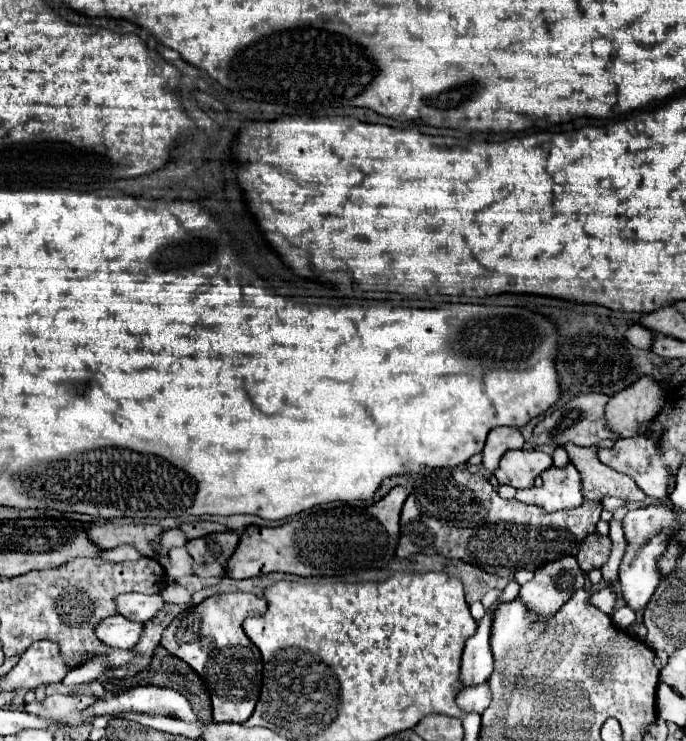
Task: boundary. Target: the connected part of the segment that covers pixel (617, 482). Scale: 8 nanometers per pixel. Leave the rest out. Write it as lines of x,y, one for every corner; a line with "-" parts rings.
602,440
600,444
594,444
588,448
580,448
576,444
564,446
570,462
576,466
576,470
582,476
584,498
602,500
606,496
618,496
618,498
626,498
630,502
642,502
646,498
646,494
642,494
642,490
630,476
620,474
598,460
598,450
612,448
612,446
614,446
612,440

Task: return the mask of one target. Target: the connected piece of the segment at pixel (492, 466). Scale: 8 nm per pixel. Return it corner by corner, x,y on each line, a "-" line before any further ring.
494,428
488,434
486,446
482,450
482,466
488,470
488,474
494,474
498,470
498,462
500,458
508,452
508,450
518,450
524,446
524,438
520,434
520,430
516,428

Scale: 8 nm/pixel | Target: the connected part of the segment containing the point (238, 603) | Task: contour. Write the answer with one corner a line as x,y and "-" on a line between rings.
250,592
218,594
182,612
162,634
160,644
172,656
190,664
206,684
212,698
214,722
244,724
254,712
262,686
262,658
260,650
244,634
242,622
250,616
262,616
266,610
266,600

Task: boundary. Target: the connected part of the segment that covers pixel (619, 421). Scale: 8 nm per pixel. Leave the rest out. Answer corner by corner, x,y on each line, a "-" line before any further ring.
640,378
634,386
618,392
608,400
606,424
612,434
620,438
632,438
640,426
652,420
664,406
662,384
652,378

